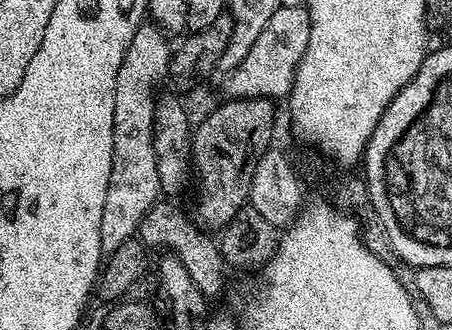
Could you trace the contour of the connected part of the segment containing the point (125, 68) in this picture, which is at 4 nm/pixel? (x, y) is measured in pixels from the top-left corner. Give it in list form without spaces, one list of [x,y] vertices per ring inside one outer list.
[[[154,23],[140,25],[125,59],[117,71],[117,87],[113,103],[113,167],[109,175],[109,191],[105,195],[105,211],[101,211],[101,247],[110,254],[121,243],[138,234],[145,215],[160,200],[157,159],[153,155],[155,103],[159,81],[167,81],[171,68],[173,45],[168,34]]]

